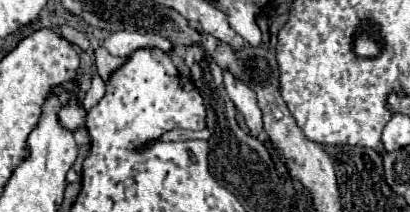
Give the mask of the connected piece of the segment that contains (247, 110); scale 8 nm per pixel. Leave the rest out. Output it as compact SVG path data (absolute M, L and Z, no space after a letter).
M224 71L224 87L226 87L228 97L234 101L236 109L244 115L250 135L254 135L254 137L260 135L264 125L262 125L262 111L256 103L254 91L250 91L250 87L246 87L242 81L234 79L234 75L230 75L228 71Z

